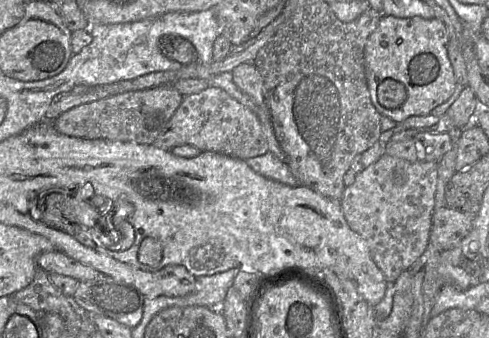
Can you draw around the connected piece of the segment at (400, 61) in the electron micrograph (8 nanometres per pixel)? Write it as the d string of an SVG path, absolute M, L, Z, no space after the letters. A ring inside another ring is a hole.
M383 16L364 47L364 64L371 103L381 117L400 123L410 117L427 116L445 103L456 89L454 70L448 57L448 32L437 19Z

